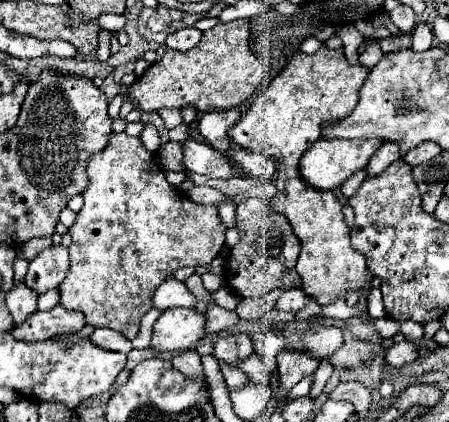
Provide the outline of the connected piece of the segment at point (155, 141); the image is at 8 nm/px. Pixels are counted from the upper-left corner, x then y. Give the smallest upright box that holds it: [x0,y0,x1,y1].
[142,123,160,153]

